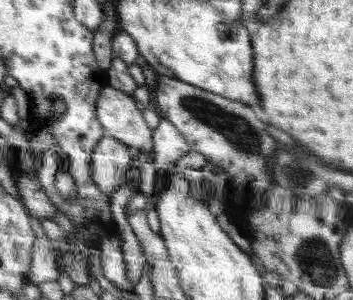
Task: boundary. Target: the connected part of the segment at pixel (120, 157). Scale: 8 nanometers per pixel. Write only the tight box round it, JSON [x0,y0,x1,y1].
[91,136,133,193]

